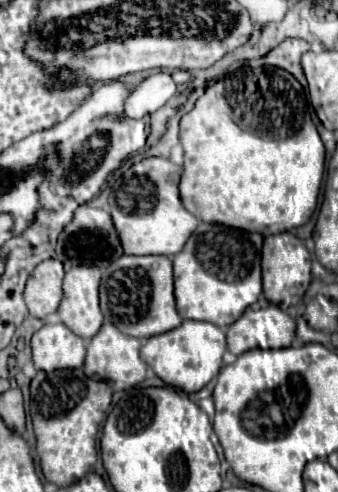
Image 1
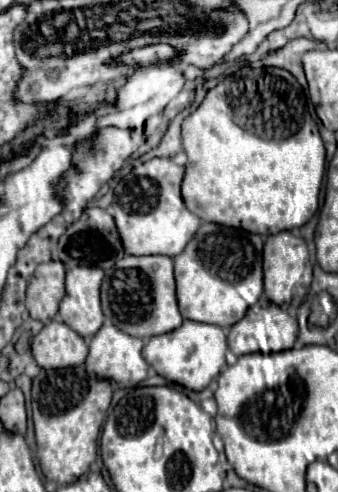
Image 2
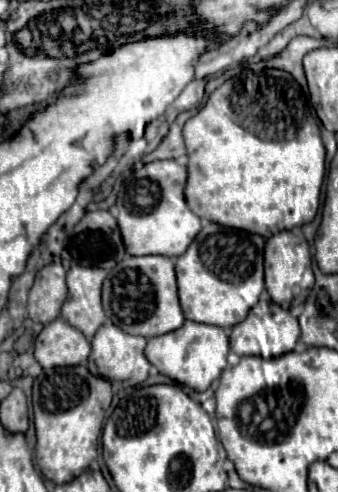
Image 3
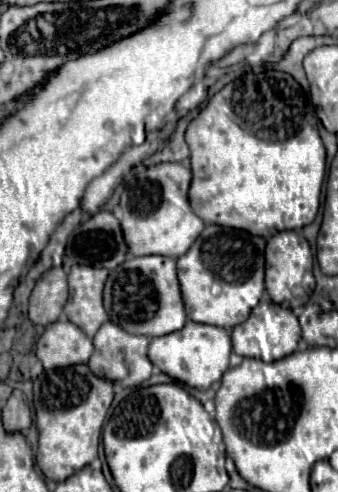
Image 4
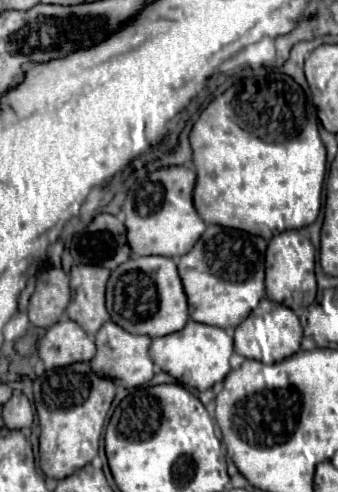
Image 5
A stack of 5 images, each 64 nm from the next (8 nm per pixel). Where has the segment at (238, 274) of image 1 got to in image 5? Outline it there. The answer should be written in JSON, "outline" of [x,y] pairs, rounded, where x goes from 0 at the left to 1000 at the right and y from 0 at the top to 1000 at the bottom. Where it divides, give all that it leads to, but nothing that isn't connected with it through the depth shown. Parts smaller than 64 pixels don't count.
{"outline":[[[621,455],[574,504],[527,528],[527,553],[556,602],[562,646],[675,675],[728,650],[781,602],[781,512],[781,484]]]}

